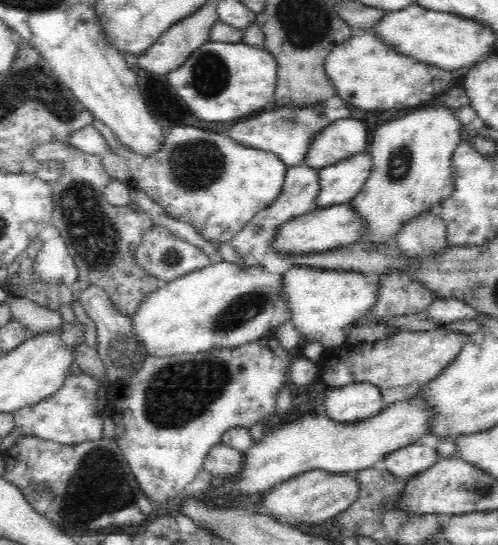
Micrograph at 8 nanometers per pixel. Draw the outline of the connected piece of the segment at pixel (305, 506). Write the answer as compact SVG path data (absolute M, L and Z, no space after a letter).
M313 469L273 487L265 500L253 504L250 508L255 513L264 508L265 515L271 515L290 527L299 524L323 524L349 508L357 498L357 490L359 487L356 473L331 475L323 470Z

